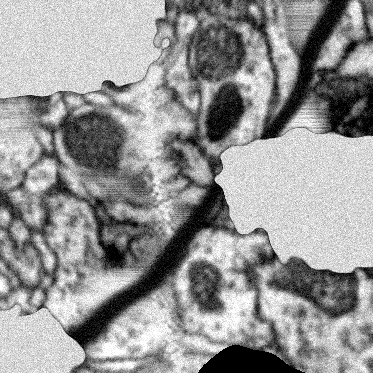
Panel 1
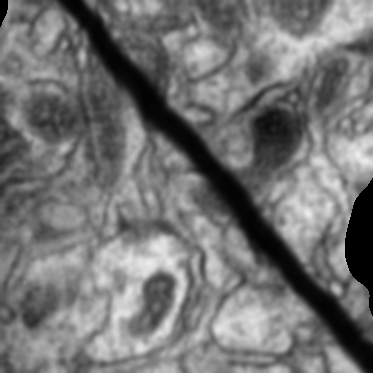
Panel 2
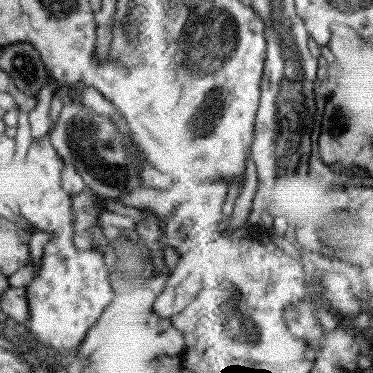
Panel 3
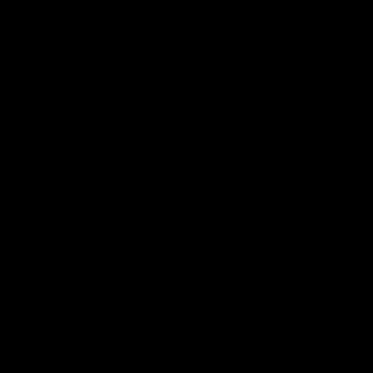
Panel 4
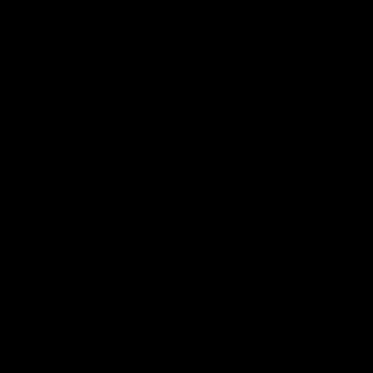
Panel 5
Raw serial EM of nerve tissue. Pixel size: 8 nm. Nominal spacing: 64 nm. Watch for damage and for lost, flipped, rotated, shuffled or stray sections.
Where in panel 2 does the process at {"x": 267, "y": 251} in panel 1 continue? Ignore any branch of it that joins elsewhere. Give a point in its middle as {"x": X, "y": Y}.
{"x": 143, "y": 273}

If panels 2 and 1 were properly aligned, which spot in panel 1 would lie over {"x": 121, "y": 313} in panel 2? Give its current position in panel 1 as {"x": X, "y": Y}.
{"x": 244, "y": 301}

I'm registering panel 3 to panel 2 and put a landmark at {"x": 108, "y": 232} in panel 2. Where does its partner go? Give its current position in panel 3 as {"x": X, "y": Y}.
{"x": 282, "y": 239}

